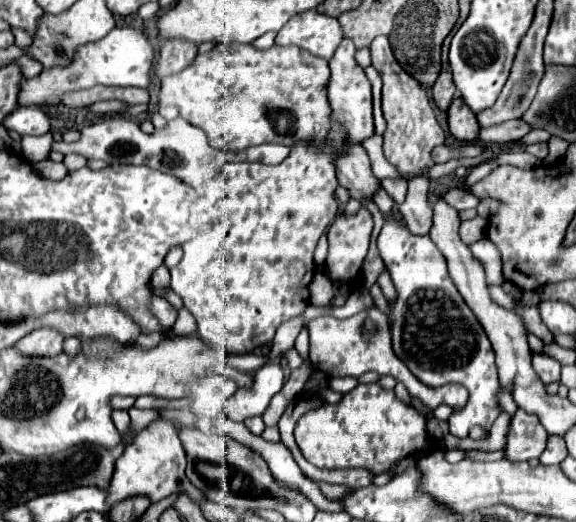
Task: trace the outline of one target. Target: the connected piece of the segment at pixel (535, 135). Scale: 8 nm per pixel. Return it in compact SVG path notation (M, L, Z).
M532 129L526 137L522 137L520 141L516 141L518 145L522 145L522 147L526 147L526 145L530 145L530 143L538 143L538 141L548 141L550 139L550 135L546 133L546 131L542 131L542 129Z

